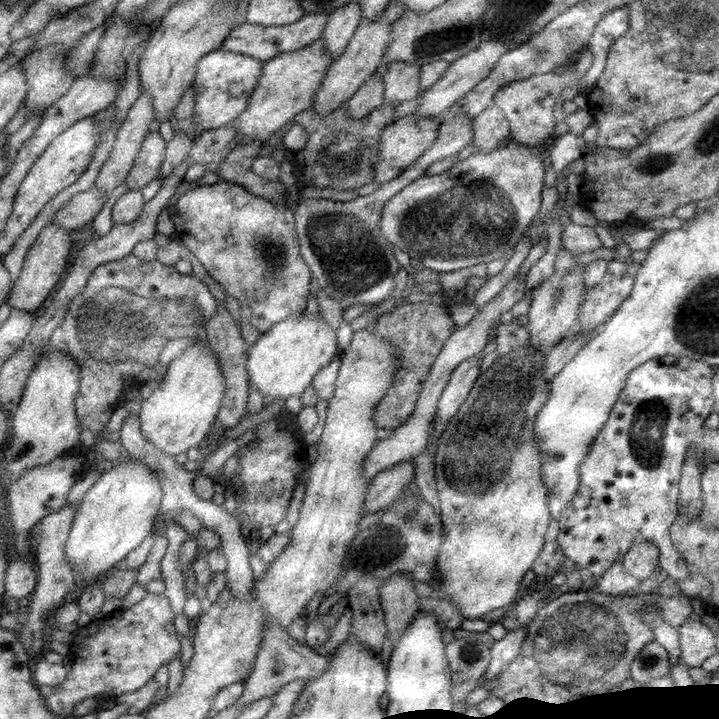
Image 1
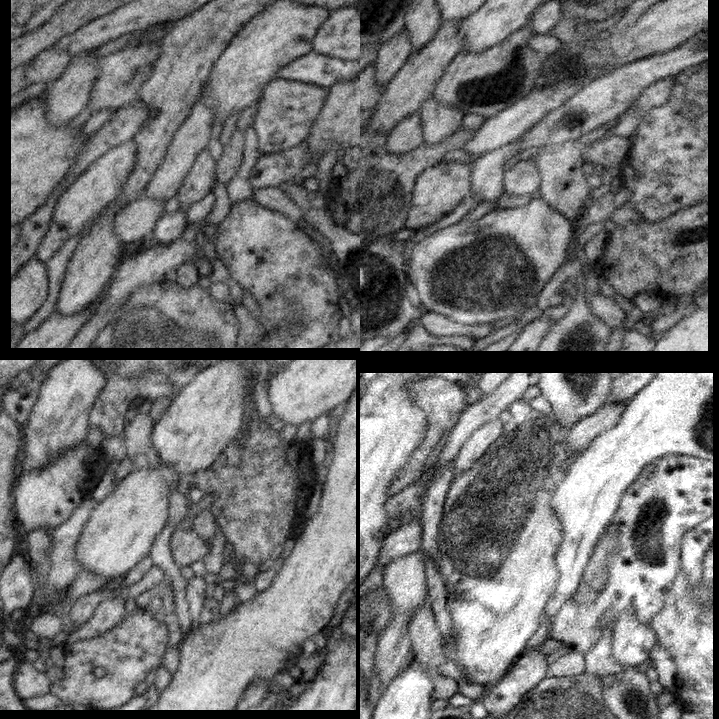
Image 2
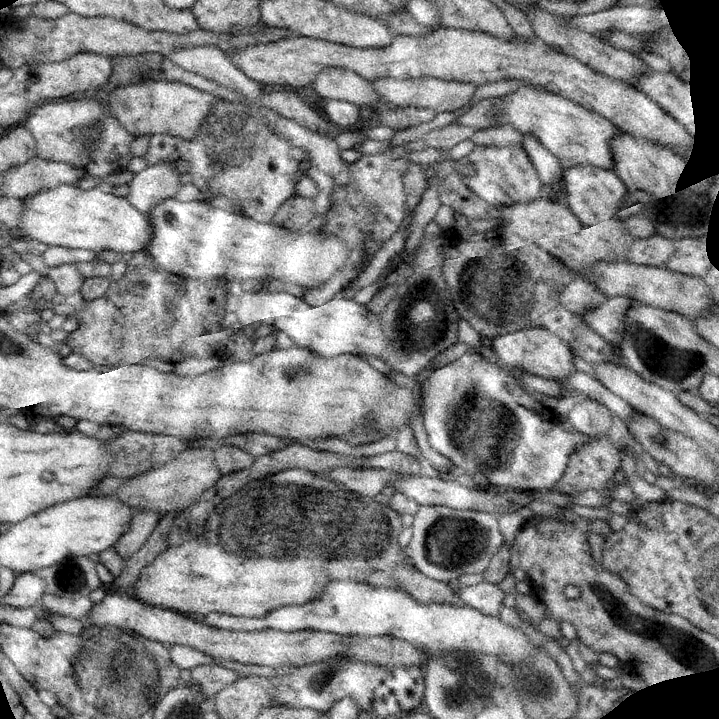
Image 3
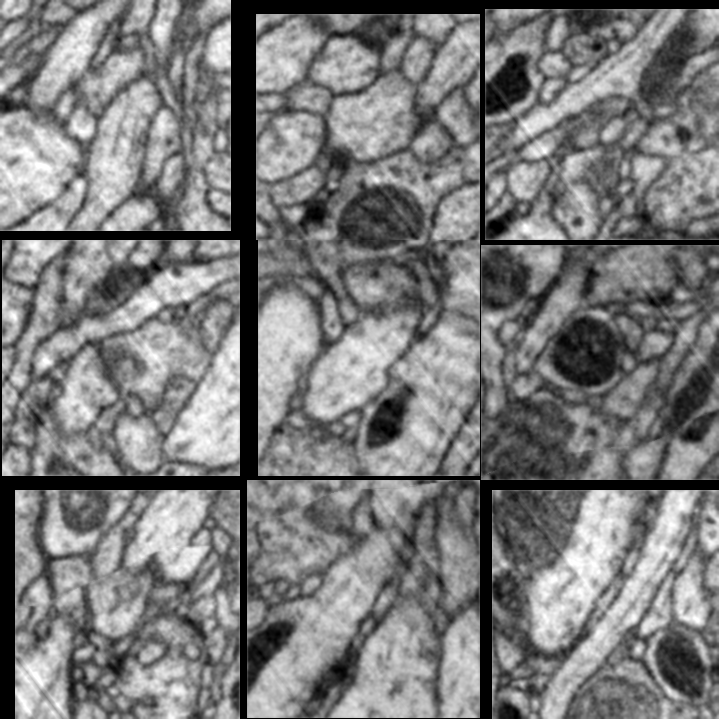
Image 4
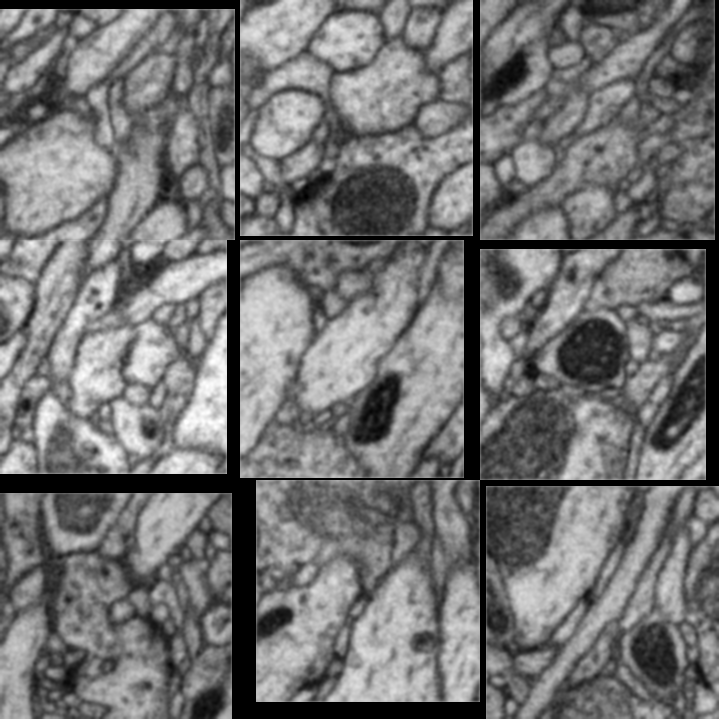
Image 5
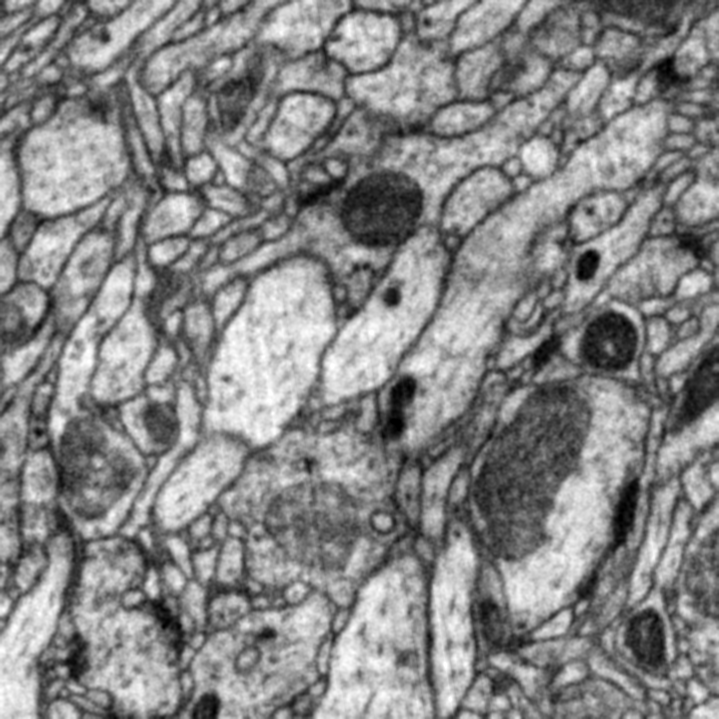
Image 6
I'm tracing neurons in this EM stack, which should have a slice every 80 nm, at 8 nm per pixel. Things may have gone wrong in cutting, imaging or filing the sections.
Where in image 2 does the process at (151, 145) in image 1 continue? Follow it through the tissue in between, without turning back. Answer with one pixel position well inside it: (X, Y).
(201, 179)

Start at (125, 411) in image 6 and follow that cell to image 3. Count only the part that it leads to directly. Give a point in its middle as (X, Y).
(160, 182)

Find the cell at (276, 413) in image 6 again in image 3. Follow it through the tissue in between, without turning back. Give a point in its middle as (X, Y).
(194, 240)

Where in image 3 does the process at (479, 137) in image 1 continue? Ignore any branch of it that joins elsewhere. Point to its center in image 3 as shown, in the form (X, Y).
(588, 417)

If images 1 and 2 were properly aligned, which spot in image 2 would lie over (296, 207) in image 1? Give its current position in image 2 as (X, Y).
(339, 242)

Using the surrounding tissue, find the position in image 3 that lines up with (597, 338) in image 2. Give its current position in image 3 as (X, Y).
(470, 553)

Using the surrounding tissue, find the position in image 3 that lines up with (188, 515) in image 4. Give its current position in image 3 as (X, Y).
(122, 239)

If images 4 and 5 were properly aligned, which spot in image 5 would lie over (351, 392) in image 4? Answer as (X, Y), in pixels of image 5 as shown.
(334, 390)

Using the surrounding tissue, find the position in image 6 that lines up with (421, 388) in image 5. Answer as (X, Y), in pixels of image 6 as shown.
(436, 389)

